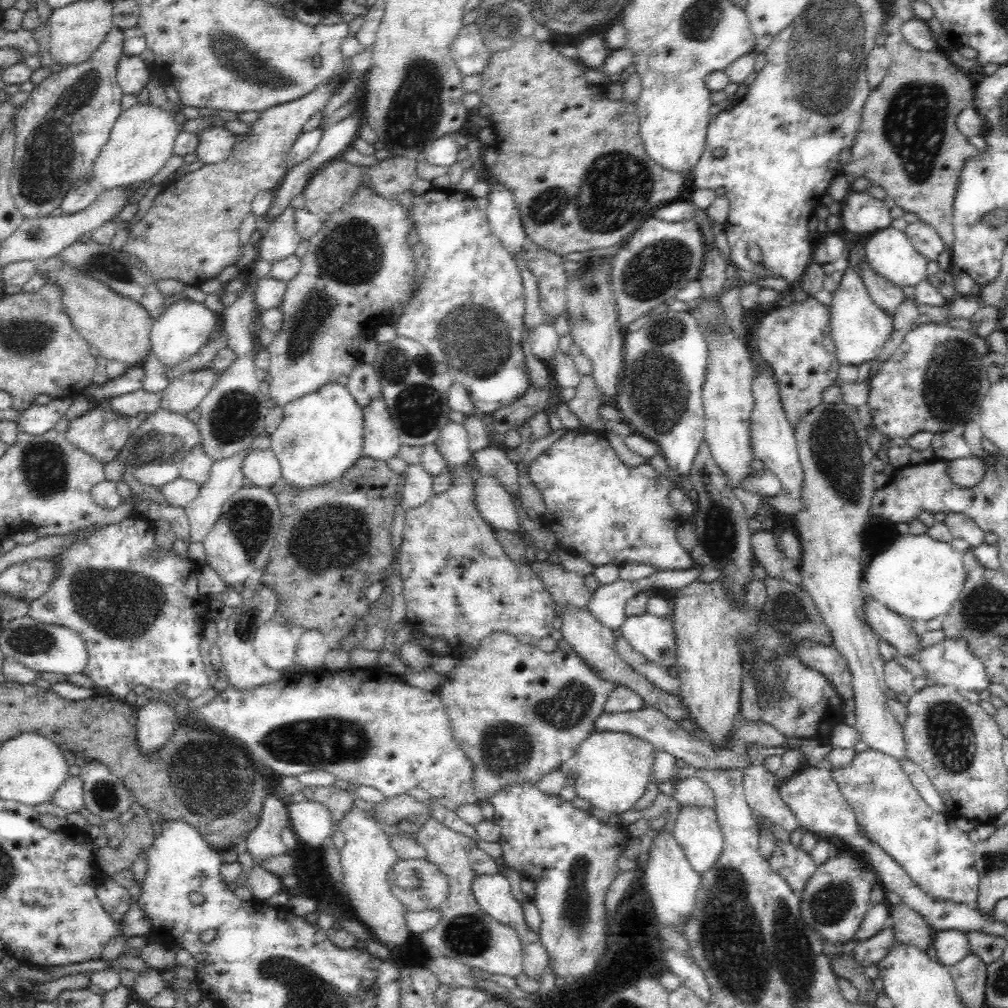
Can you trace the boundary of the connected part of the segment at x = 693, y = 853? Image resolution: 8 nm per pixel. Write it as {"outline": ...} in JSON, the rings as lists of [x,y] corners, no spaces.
{"outline":[[[684,807],[675,820],[672,835],[700,876],[716,866],[724,850],[724,835],[717,814],[706,807]]]}

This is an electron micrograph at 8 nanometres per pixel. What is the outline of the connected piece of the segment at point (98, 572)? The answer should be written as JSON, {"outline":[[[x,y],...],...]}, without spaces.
{"outline":[[[133,516],[124,520],[123,522],[116,522],[110,524],[102,531],[91,533],[90,537],[85,539],[84,543],[72,546],[72,549],[61,551],[60,555],[54,558],[61,558],[61,572],[58,574],[58,579],[53,583],[51,590],[48,590],[44,596],[32,602],[28,616],[43,622],[44,624],[54,624],[58,626],[65,626],[66,628],[77,631],[86,643],[87,652],[89,655],[89,664],[84,674],[90,676],[95,682],[95,686],[104,686],[111,692],[114,698],[126,698],[126,694],[133,690],[138,684],[143,684],[150,690],[156,692],[164,692],[171,699],[174,698],[175,704],[179,703],[182,695],[178,693],[176,687],[182,682],[188,682],[188,687],[183,696],[185,699],[192,700],[204,694],[208,689],[208,675],[206,674],[204,660],[201,656],[200,644],[202,644],[203,632],[205,623],[209,620],[207,615],[209,613],[210,597],[200,593],[199,590],[199,565],[187,557],[182,558],[168,548],[167,551],[161,552],[157,547],[156,534],[154,528],[151,526],[151,520],[141,516]]]}

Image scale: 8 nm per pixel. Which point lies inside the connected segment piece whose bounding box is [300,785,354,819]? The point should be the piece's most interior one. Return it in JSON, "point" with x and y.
{"point":[338,801]}

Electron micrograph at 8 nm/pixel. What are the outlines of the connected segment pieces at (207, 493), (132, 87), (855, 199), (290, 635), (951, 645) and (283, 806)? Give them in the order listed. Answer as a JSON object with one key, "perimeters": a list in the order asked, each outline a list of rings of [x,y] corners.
{"perimeters":[[[[262,432],[258,438],[254,438],[254,444],[248,448],[236,454],[236,456],[228,459],[222,459],[215,461],[212,465],[210,474],[206,479],[206,482],[201,484],[200,492],[198,496],[188,503],[188,506],[185,506],[185,511],[187,513],[187,518],[190,522],[190,538],[188,542],[193,543],[202,543],[204,538],[210,533],[210,530],[216,525],[218,519],[222,515],[222,508],[224,508],[224,503],[228,502],[228,499],[236,494],[237,490],[242,488],[242,482],[245,478],[243,475],[241,466],[243,456],[250,449],[268,449],[270,446],[270,437],[266,437],[265,432]]],[[[122,54],[116,66],[116,79],[123,93],[138,94],[149,82],[148,63],[139,55]]],[[[852,190],[844,197],[839,217],[843,228],[857,233],[888,228],[892,222],[890,209],[884,201],[862,190]]],[[[268,619],[258,627],[253,648],[262,663],[272,671],[288,669],[297,659],[297,644],[303,630],[292,626],[288,627]]],[[[946,637],[944,640],[922,649],[921,656],[916,660],[920,662],[920,665],[922,665],[928,675],[933,678],[933,680],[927,681],[928,684],[933,682],[954,686],[958,690],[979,693],[983,690],[989,690],[993,683],[992,679],[988,677],[985,665],[974,654],[964,639]]],[[[270,794],[264,802],[256,828],[246,837],[247,851],[258,867],[274,856],[289,854],[280,838],[280,832],[290,825],[287,805],[285,800],[278,800],[274,794]]]]}

